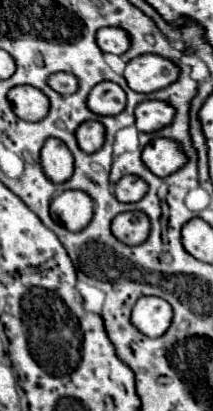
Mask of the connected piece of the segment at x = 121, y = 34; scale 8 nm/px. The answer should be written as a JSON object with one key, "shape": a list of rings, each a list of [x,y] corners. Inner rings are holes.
{"shape":[[[104,27],[96,33],[96,43],[104,53],[122,55],[130,49],[130,33],[118,27]]]}

